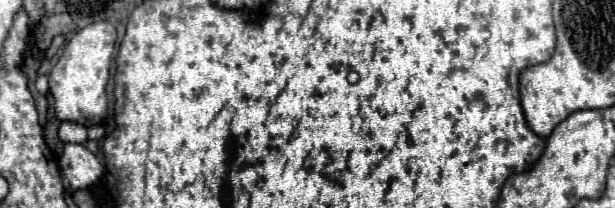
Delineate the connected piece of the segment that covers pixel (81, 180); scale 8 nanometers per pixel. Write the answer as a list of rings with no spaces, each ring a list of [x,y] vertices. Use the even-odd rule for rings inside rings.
[[[65,144],[63,156],[59,158],[59,168],[63,184],[69,192],[95,184],[105,172],[99,158],[81,144]]]

